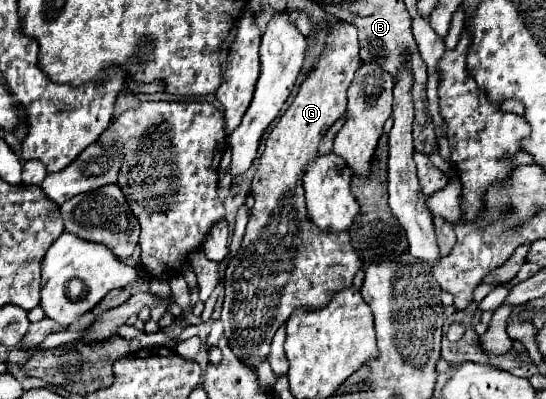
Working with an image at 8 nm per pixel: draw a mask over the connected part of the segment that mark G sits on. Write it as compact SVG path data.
M333 22L319 60L305 76L291 106L275 124L259 158L259 168L249 188L255 206L249 212L243 244L225 272L225 302L221 312L233 354L253 370L269 358L277 328L297 308L323 308L333 294L353 284L353 276L361 268L347 232L323 232L309 220L301 184L305 166L317 156L321 136L345 114L347 88L359 66L355 26Z

